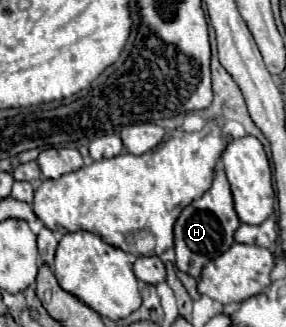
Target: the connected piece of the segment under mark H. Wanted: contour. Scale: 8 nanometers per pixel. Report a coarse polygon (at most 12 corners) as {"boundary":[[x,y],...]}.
{"boundary":[[225,172],[175,222],[175,266],[199,278],[241,222]]}

